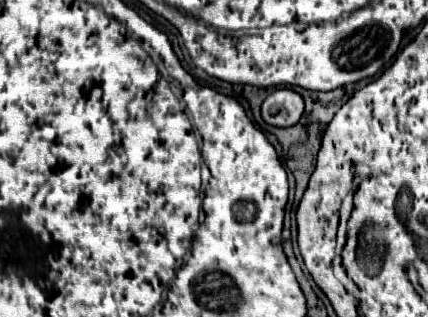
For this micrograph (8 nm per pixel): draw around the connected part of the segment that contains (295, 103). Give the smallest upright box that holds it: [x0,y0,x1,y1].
[261,89,303,127]

